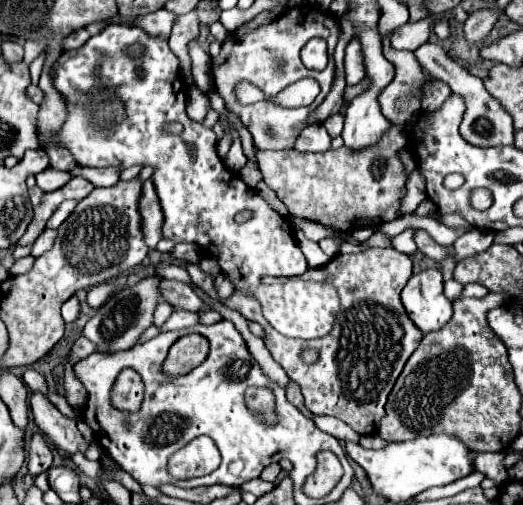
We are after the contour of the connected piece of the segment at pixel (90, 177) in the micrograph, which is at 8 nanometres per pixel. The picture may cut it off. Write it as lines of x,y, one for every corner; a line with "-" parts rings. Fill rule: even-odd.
75,167
71,171
71,175
79,175
83,179
87,179
89,183
93,183
95,187
109,187
115,185
119,181
119,171
115,169
93,169
93,167

